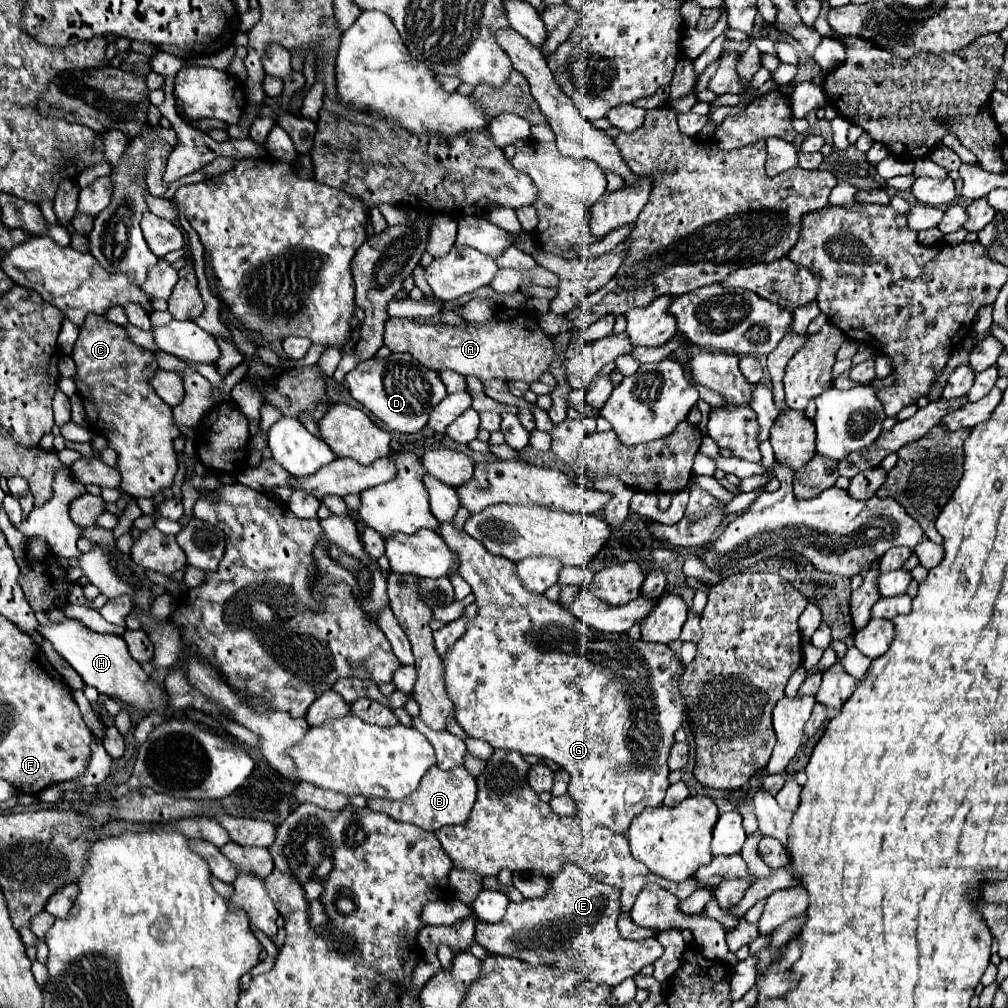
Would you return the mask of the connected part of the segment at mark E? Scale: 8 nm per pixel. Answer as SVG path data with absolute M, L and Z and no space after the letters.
M564 862L562 870L552 876L550 888L540 898L510 902L502 922L488 924L476 920L476 942L490 954L524 960L532 966L548 964L566 970L578 970L594 984L620 984L638 974L644 966L654 964L664 948L656 938L624 940L616 928L620 916L620 890L592 880L574 862Z

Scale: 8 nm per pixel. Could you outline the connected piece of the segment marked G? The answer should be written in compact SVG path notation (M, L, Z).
M450 522L440 524L440 536L444 538L444 542L448 542L448 546L452 550L458 552L460 576L472 586L472 592L476 594L476 604L478 604L478 614L476 614L476 618L472 618L468 622L466 634L454 644L454 648L444 658L444 666L446 666L444 682L446 682L446 690L450 694L450 700L456 706L458 724L464 728L464 732L468 736L482 738L494 748L516 750L520 754L538 754L542 758L554 760L556 764L560 764L562 770L566 770L570 774L568 794L574 798L574 802L578 806L576 820L580 822L580 826L584 826L584 828L606 826L616 834L624 834L630 826L630 820L636 814L640 814L642 808L646 808L646 806L654 808L654 806L662 804L666 788L670 786L670 782L668 782L668 772L670 772L668 770L668 754L670 754L672 744L676 742L674 732L682 726L682 712L684 712L684 702L682 702L682 696L678 690L678 678L684 672L682 662L664 644L642 642L642 640L634 642L626 634L608 636L608 634L600 634L600 632L584 626L584 622L580 622L580 618L572 618L572 614L568 614L568 610L564 610L558 602L550 602L544 594L532 594L530 590L526 590L522 586L520 578L516 578L516 564L514 562L488 554L488 550L478 540L470 538L468 534L458 534Z

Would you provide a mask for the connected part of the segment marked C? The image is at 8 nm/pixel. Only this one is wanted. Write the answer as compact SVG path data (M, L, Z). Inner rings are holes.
M90 314L90 316L86 316L86 322L80 328L80 336L76 340L72 360L76 362L74 382L78 388L78 396L84 402L86 418L94 426L96 434L106 436L108 446L112 450L116 450L116 454L120 456L118 466L116 466L116 470L122 474L120 488L134 498L152 498L156 492L172 486L179 465L172 442L174 442L174 438L182 436L182 432L178 430L178 426L172 420L172 408L152 390L150 378L158 370L154 354L148 352L146 348L136 346L130 340L126 328L106 320L104 316Z

